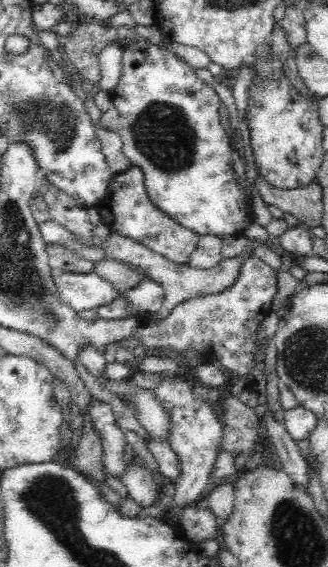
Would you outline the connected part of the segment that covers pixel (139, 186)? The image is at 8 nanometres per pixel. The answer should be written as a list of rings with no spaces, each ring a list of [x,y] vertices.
[[[133,166],[126,172],[115,175],[110,182],[108,193],[109,206],[107,208],[111,212],[109,226],[113,227],[117,233],[143,243],[170,261],[186,264],[189,255],[195,250],[202,236],[181,226],[151,202],[145,188],[145,173],[141,168]]]

